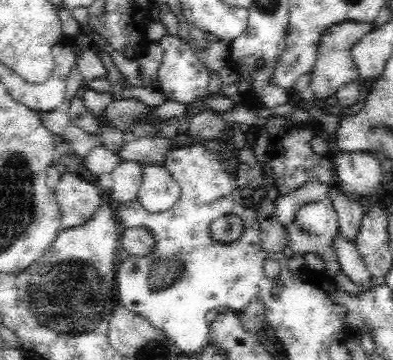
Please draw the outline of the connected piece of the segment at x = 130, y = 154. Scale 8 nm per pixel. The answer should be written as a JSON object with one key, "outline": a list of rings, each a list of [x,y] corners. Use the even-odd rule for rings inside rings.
{"outline":[[[143,136],[137,140],[125,140],[119,148],[119,160],[139,162],[141,166],[165,166],[165,154],[169,154],[171,140],[163,136]]]}

